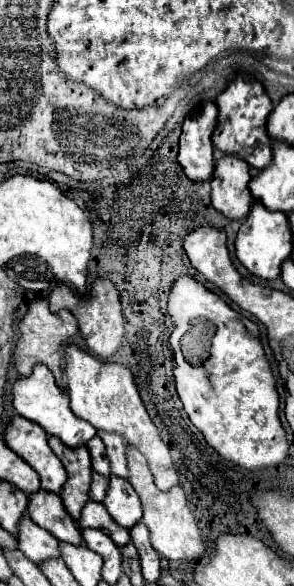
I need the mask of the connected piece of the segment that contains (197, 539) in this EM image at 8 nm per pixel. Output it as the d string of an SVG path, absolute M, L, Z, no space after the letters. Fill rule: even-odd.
M131 445L127 447L127 461L129 461L129 483L141 497L141 503L143 503L143 519L141 521L149 527L153 547L165 559L171 559L171 561L201 559L207 553L207 547L205 547L201 531L195 523L195 517L187 507L187 497L185 497L183 489L177 485L169 493L159 491L153 483L153 475L149 473L149 465L147 465L145 457Z

